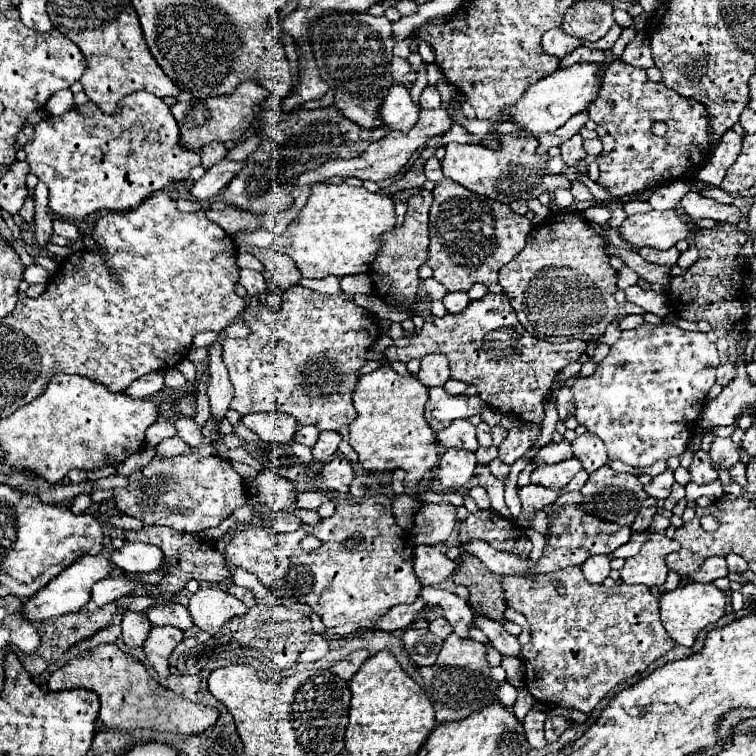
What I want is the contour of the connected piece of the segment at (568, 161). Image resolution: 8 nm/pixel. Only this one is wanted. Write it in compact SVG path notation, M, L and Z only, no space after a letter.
M573 135L569 141L565 141L561 145L561 157L567 167L577 167L587 157L587 153L583 151L583 137Z

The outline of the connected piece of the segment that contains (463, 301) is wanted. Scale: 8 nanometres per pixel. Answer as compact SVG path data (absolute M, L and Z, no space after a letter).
M447 293L443 297L443 303L449 313L461 313L469 305L469 295L467 293Z

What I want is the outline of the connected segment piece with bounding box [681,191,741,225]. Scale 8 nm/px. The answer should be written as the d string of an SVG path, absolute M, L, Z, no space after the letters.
M689 191L681 199L681 207L691 215L693 221L699 219L713 219L713 221L725 221L737 225L741 221L741 211L735 205L721 205L709 197L703 197L697 191Z

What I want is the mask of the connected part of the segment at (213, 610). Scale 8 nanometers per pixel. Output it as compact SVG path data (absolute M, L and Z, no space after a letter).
M201 587L191 595L187 609L193 623L209 635L215 635L229 619L247 613L247 607L239 599L219 587Z

